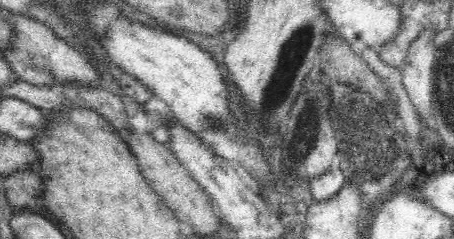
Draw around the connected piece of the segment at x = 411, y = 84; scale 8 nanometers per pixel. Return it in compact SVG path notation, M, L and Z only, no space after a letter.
M429 27L422 29L418 37L412 41L401 67L405 90L423 123L426 123L426 120L431 120L431 71L434 65L435 51L438 49L434 44L434 36L437 33L437 29Z

